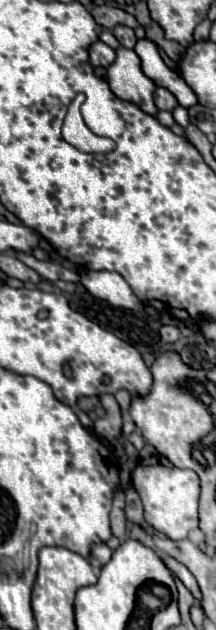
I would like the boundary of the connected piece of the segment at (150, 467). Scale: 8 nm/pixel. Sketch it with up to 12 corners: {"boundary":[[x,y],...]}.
{"boundary":[[141,459],[145,521],[171,541],[199,527],[199,477]]}

